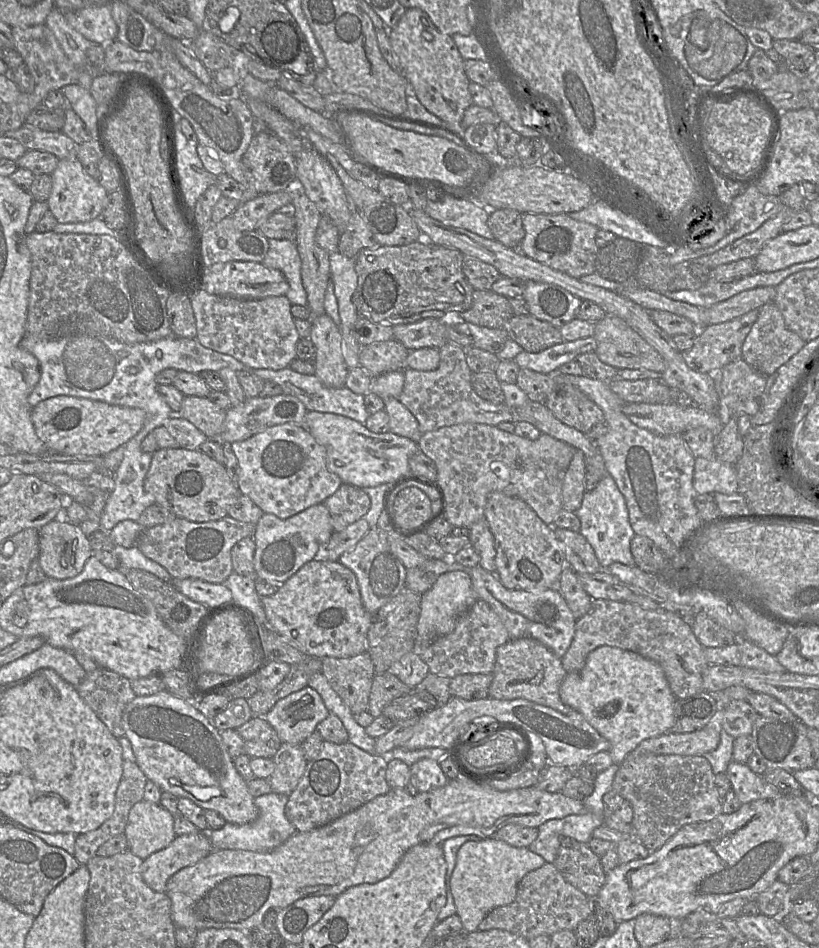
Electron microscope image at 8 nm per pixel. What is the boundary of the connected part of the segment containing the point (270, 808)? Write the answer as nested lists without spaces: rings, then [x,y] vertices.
[[[269,793],[255,798],[254,802],[259,809],[259,816],[254,822],[244,825],[227,822],[219,830],[208,831],[213,849],[248,850],[265,853],[280,846],[291,835],[297,832],[285,815],[285,806],[288,799],[288,795],[279,793]]]

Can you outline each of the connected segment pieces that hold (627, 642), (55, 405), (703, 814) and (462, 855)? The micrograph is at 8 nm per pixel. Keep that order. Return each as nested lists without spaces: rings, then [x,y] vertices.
[[[592,599],[587,613],[576,621],[573,641],[561,659],[564,669],[567,673],[582,669],[589,653],[604,645],[636,652],[659,664],[676,699],[684,699],[704,691],[703,672],[709,666],[704,655],[704,647],[695,637],[692,627],[673,611],[666,609],[646,610],[628,601]]]
[[[65,395],[43,400],[32,410],[32,422],[37,436],[52,453],[67,456],[103,457],[133,438],[142,429],[146,417],[146,412],[140,408]]]
[[[634,749],[619,765],[612,790],[631,804],[634,838],[653,852],[684,825],[710,821],[723,813],[714,778],[704,756],[635,754]]]
[[[483,838],[463,844],[457,853],[451,890],[464,931],[478,931],[479,924],[493,909],[511,904],[523,877],[545,863],[543,857],[533,853],[528,847],[515,847],[496,838]]]

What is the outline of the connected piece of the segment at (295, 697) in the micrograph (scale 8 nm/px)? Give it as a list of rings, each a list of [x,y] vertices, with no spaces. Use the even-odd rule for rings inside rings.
[[[306,686],[279,700],[264,718],[283,743],[301,745],[329,714],[319,693]]]

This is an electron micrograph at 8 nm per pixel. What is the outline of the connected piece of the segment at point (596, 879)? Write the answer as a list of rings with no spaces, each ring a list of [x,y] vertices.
[[[562,838],[553,864],[568,883],[589,898],[595,899],[605,884],[606,874],[600,857],[588,844]]]

